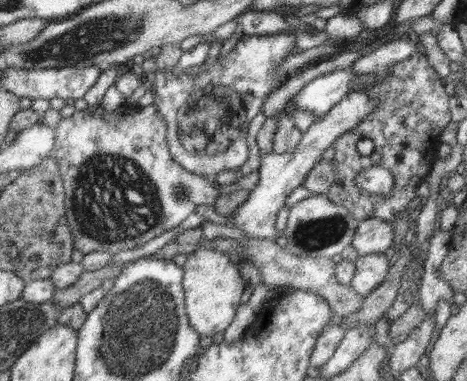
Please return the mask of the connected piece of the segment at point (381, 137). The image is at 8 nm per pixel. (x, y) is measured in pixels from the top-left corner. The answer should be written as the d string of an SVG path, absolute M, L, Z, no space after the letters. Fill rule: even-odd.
M419 50L408 59L392 64L385 69L384 80L366 84L364 93L377 101L375 110L363 117L354 129L340 136L334 143L336 149L337 176L327 196L336 205L345 207L356 219L378 218L394 224L397 216L407 209L410 201L417 196L417 187L430 173L437 160L442 130L450 123L449 97L445 91L445 80L441 79L430 65L428 58ZM360 139L370 139L374 149L370 156L362 156L356 150ZM382 166L394 176L394 187L388 195L362 193L354 178L362 169Z

